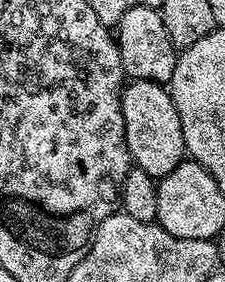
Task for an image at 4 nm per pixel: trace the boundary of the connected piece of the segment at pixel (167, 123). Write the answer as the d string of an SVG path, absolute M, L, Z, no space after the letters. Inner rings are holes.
M142 79L126 82L121 93L121 108L132 166L143 169L143 173L160 181L164 175L171 173L171 169L186 162L183 125L179 125L179 113L168 86Z

